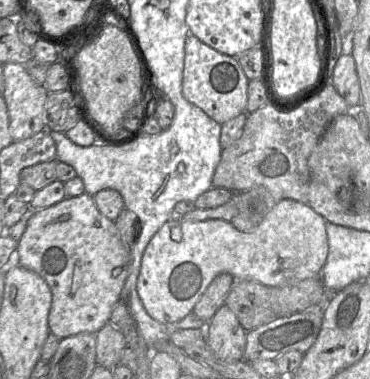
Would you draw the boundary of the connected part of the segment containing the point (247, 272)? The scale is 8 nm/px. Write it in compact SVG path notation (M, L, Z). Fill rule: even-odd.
M293 199L277 202L251 232L238 231L231 222L222 219L187 221L174 216L159 228L146 246L137 279L137 293L150 317L164 325L173 325L193 310L218 274L229 273L235 281L256 281L267 287L279 287L317 277L329 251L325 225L326 220L308 204Z

